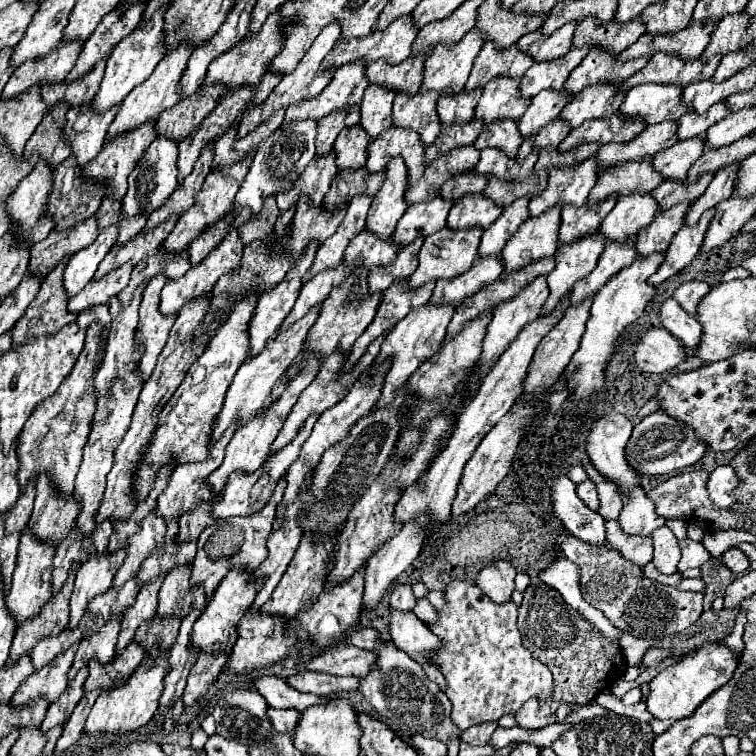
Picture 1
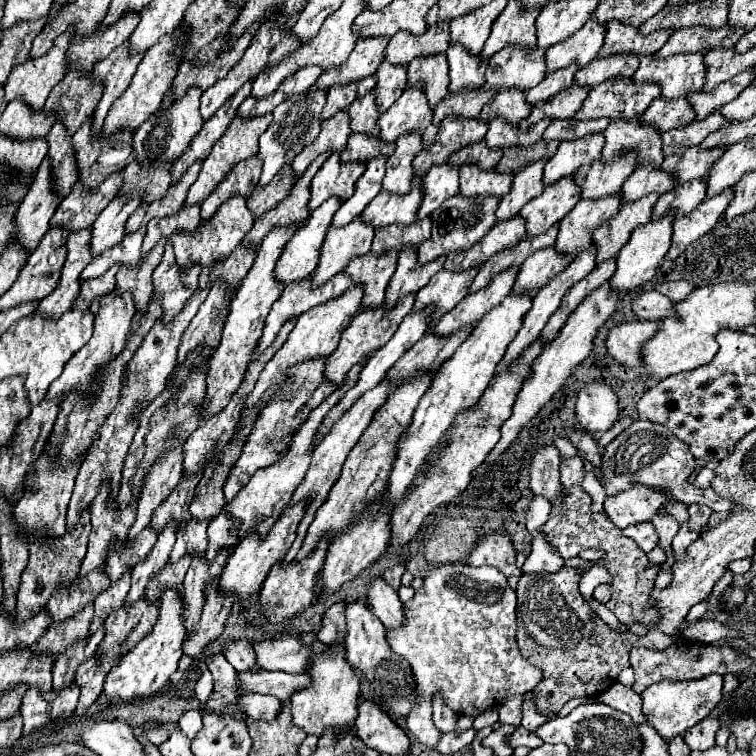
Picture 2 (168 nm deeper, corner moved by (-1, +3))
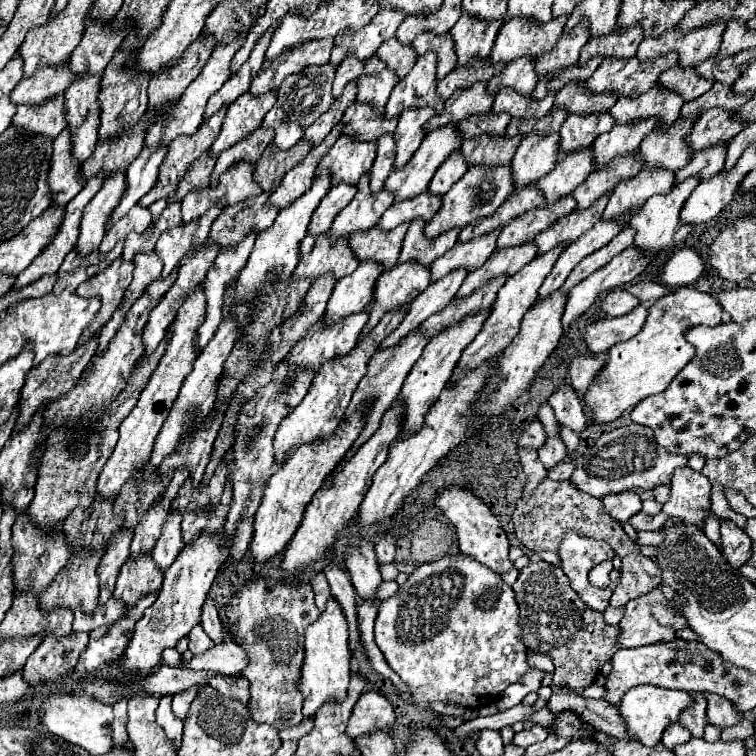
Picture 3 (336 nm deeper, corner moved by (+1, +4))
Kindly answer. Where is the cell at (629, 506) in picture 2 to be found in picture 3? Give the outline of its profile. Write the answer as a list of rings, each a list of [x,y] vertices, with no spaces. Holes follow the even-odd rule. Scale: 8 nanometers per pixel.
[[[624,492],[624,494],[612,494],[602,500],[606,512],[618,520],[618,522],[628,522],[630,516],[638,514],[642,510],[642,500],[636,492]]]

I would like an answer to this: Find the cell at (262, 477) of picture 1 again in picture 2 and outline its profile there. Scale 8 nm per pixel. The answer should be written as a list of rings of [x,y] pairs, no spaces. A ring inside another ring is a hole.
[[[326,357],[310,359],[310,363],[300,363],[300,367],[290,367],[290,383],[286,383],[286,391],[282,391],[282,395],[278,395],[278,399],[272,399],[260,411],[260,415],[246,439],[246,445],[240,453],[240,459],[230,469],[230,475],[226,479],[226,487],[224,487],[226,501],[230,501],[250,481],[250,477],[254,475],[256,469],[262,469],[262,467],[268,467],[270,463],[274,463],[286,451],[288,439],[292,437],[296,427],[302,425],[302,421],[306,419],[306,413],[310,413],[314,407],[318,407],[318,403],[322,403],[322,399],[326,399],[330,393],[336,391],[334,383],[326,381],[324,367],[326,367]]]

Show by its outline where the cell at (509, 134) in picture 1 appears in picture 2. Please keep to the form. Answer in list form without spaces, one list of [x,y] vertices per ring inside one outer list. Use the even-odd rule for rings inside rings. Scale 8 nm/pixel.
[[[500,91],[494,95],[490,103],[482,109],[482,119],[490,121],[494,117],[504,117],[508,123],[518,125],[530,113],[530,105],[526,103],[524,91]]]

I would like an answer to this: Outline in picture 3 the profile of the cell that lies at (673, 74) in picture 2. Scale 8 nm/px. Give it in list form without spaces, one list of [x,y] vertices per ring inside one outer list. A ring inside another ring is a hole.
[[[714,22],[712,26],[704,26],[692,34],[676,34],[676,28],[672,28],[668,34],[658,38],[644,38],[636,56],[640,62],[648,62],[668,52],[676,52],[682,68],[696,68],[698,64],[716,56],[724,26],[724,22]]]

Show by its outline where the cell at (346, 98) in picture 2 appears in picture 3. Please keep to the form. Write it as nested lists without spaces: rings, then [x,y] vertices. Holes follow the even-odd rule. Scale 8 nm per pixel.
[[[348,58],[348,62],[344,62],[344,66],[338,66],[336,70],[336,78],[334,78],[334,88],[332,88],[332,96],[334,100],[340,98],[344,86],[352,80],[358,80],[364,74],[364,62],[360,62],[358,58]]]

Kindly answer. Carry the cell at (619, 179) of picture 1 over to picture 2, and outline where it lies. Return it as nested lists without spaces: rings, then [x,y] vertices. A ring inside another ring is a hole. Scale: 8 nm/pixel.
[[[612,119],[610,127],[604,131],[606,143],[602,149],[602,155],[606,161],[610,161],[616,153],[626,149],[636,149],[638,163],[652,163],[656,167],[662,165],[664,153],[662,153],[662,139],[660,131],[656,127],[644,125],[638,119]]]

